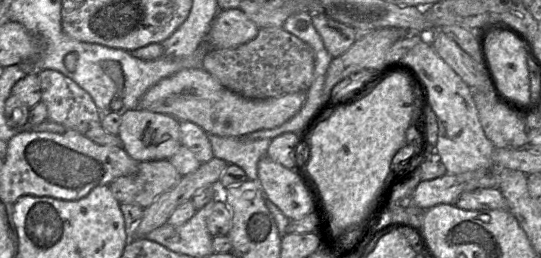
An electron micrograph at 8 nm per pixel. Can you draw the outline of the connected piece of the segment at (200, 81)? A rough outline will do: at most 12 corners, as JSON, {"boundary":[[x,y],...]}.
{"boundary":[[203,68],[160,80],[139,108],[238,137],[281,126],[306,92],[244,98]]}

